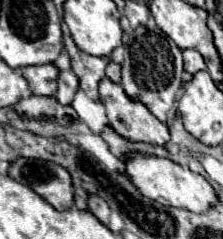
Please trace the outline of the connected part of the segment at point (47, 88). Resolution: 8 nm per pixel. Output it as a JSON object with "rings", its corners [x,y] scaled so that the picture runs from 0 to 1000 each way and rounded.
{"rings":[[[229,268],[130,276],[130,285],[94,285],[85,310],[121,335],[148,402],[247,393],[247,310],[265,310],[265,293],[247,276],[229,276]]]}

